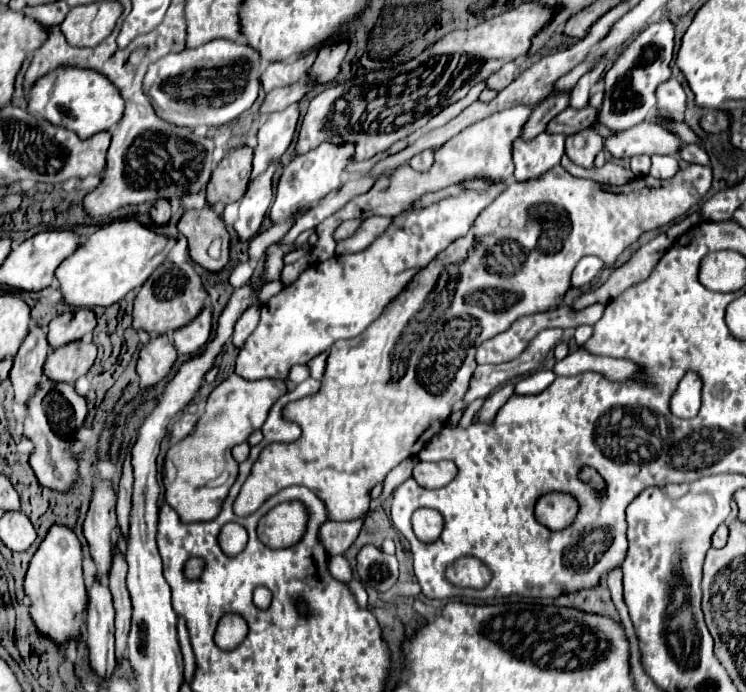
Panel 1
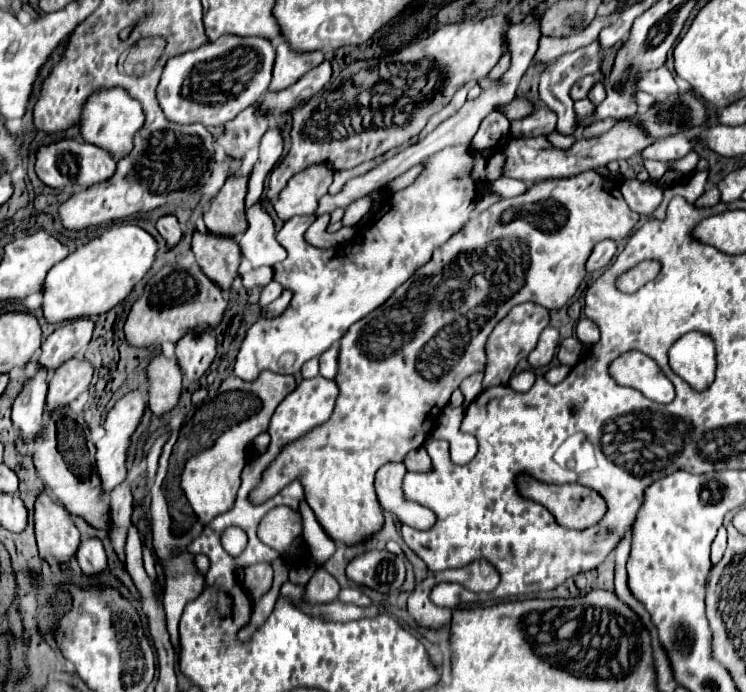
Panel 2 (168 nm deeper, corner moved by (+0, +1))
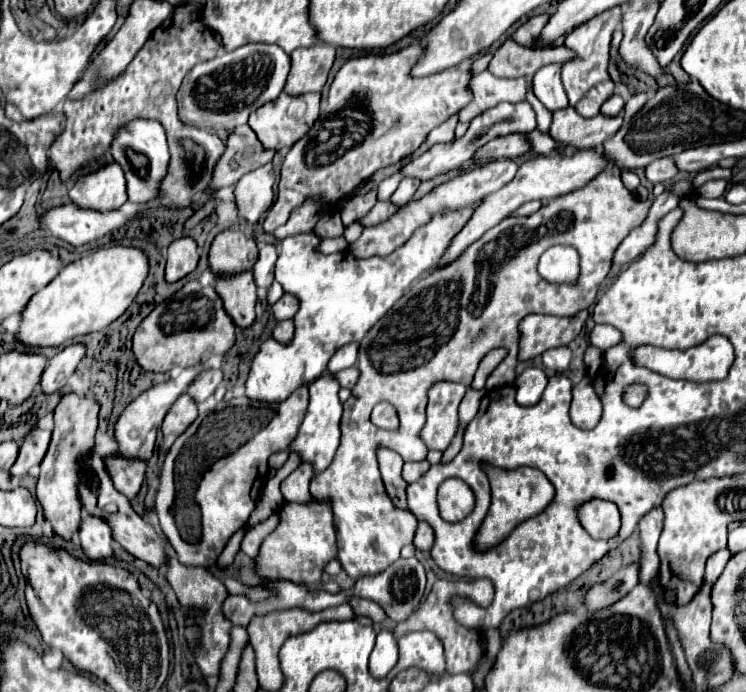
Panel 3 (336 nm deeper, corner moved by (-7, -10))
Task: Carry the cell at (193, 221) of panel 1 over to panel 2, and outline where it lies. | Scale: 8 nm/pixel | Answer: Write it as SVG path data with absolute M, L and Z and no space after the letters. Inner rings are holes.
M196 232L192 252L208 278L222 290L230 290L242 262L240 246L234 240L216 240L216 236Z

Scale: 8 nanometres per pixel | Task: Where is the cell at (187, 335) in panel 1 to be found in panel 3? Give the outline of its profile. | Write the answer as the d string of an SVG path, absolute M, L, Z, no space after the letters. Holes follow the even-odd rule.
M203 369L195 379L193 383L189 385L187 393L199 403L199 401L205 401L209 395L213 395L213 391L217 389L217 385L223 381L223 373L221 369Z

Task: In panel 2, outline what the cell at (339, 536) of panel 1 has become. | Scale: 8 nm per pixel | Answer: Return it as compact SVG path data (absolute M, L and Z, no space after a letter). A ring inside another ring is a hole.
M304 500L300 502L300 512L302 512L302 518L304 518L304 528L306 528L304 530L304 542L308 542L308 552L310 552L312 560L326 562L336 550L334 540L322 530L312 508Z

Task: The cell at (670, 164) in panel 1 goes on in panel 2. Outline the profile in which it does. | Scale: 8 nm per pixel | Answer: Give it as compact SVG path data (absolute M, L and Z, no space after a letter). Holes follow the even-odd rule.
M692 150L688 156L684 156L684 158L676 160L676 162L670 162L670 168L674 168L674 170L680 170L682 174L690 174L692 170L696 170L696 166L698 166L698 160L700 160L700 154Z

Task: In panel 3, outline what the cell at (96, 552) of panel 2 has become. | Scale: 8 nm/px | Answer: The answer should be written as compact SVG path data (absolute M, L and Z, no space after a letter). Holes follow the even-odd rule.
M83 515L79 539L81 539L81 549L89 561L105 561L107 557L113 555L111 529L99 517Z

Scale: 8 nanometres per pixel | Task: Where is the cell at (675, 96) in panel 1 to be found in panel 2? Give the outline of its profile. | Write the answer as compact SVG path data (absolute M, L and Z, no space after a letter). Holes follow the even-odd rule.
M660 66L656 70L640 72L636 76L636 90L644 90L658 98L658 96L668 96L668 94L676 92L676 82L674 82L674 76L670 74L670 70L666 66Z

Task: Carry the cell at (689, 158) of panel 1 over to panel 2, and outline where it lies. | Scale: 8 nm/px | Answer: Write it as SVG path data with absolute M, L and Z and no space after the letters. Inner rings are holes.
M676 134L664 140L656 140L654 144L642 150L644 160L660 160L660 162L674 162L684 158L692 150L692 142L684 134Z

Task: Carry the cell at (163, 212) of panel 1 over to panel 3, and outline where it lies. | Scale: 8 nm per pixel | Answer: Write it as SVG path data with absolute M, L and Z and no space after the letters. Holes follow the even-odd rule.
M181 237L175 239L167 247L167 269L165 269L165 279L167 281L177 281L191 273L197 267L199 261L199 251L197 243L191 237Z

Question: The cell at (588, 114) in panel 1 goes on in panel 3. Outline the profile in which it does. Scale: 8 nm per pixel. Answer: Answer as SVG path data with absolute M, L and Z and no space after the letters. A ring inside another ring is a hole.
M511 133L505 137L497 137L493 141L489 141L487 145L483 145L483 149L479 149L475 153L475 159L515 159L521 155L527 155L531 151L531 143L527 141L525 133Z

